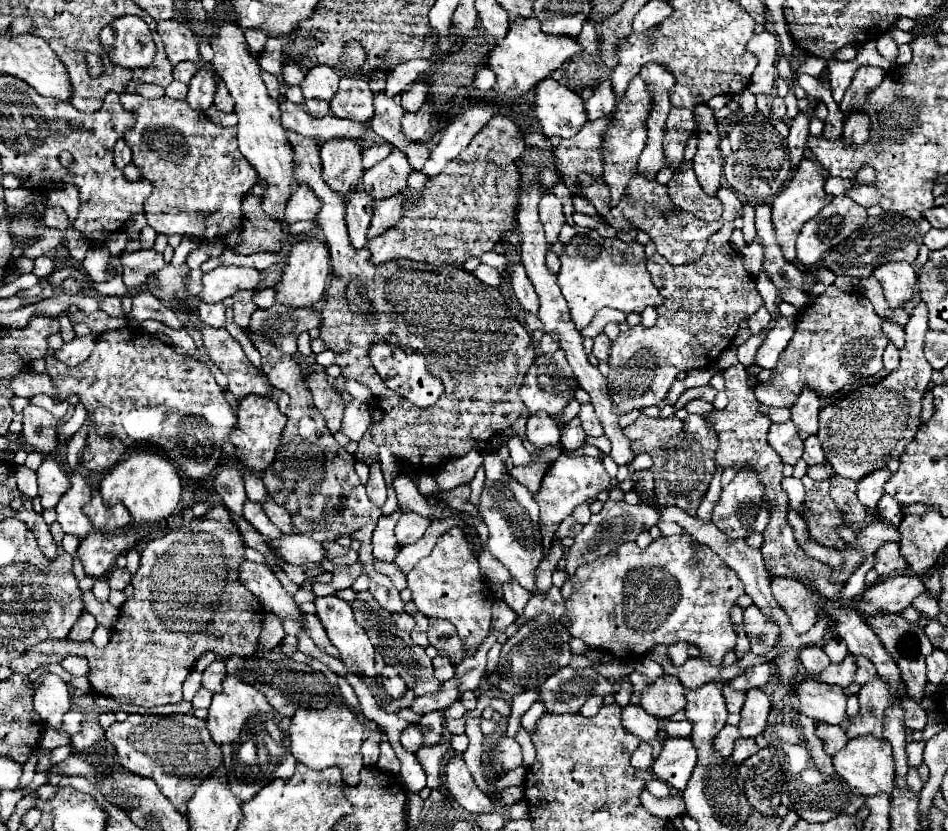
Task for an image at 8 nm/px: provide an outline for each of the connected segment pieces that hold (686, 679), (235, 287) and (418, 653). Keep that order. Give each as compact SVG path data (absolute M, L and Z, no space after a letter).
M689 658L683 666L675 666L671 660L663 660L661 664L665 668L665 674L677 676L685 688L697 688L697 684L705 684L705 680L729 682L743 672L743 668L737 666L713 666L703 658Z
M217 266L211 272L203 274L203 292L201 300L213 304L223 298L233 296L241 290L255 290L259 286L261 272L257 268L241 268L241 266Z
M369 592L357 594L357 600L351 604L351 608L355 612L355 620L365 628L365 632L369 634L369 638L371 638L373 646L377 648L377 652L381 648L381 656L383 656L385 664L395 664L399 668L399 676L403 678L403 682L407 684L407 688L415 696L437 694L441 690L443 682L433 676L433 664L431 664L431 658L425 654L425 648L413 644L411 636L407 632L401 632L395 624L391 624L391 620L389 620L391 612L381 608Z

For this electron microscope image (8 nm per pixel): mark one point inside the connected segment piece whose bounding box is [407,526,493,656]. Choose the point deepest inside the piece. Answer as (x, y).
(447, 584)

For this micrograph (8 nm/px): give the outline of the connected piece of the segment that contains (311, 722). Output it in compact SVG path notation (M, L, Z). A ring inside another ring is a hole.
M334 700L325 709L305 709L295 712L291 718L291 752L297 762L305 764L307 768L321 770L327 766L337 766L343 772L343 780L347 786L359 784L359 772L363 768L363 724L351 708L347 708L343 701Z

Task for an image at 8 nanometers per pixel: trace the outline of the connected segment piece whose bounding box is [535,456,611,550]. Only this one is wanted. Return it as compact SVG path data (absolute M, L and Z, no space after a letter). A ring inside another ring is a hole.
M559 456L557 462L547 470L541 482L541 490L535 494L535 502L541 508L541 536L543 536L543 548L547 550L559 524L575 510L575 506L583 504L585 500L597 498L599 492L607 490L611 484L609 474L605 472L603 464L599 458L589 458L589 456Z

